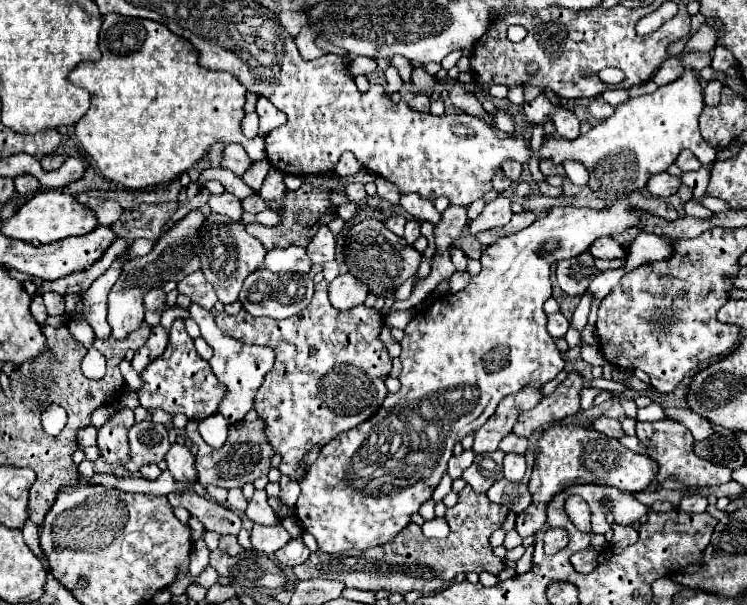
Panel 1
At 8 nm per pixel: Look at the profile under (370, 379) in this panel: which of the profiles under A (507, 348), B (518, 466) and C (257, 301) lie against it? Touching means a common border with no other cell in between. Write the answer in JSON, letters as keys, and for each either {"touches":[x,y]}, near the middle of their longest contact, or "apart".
{"A":{"touches":[359,424]},"B":"apart","C":{"touches":[285,318]}}

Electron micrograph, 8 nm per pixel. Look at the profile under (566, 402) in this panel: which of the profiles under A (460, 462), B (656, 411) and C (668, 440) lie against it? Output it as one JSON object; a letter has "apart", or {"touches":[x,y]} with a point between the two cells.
{"A":"apart","B":"apart","C":"apart"}

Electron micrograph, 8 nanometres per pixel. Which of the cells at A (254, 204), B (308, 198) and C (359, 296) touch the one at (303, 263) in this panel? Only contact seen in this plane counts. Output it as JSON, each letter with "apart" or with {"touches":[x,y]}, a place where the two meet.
{"A":"apart","B":{"touches":[286,247]},"C":"apart"}

